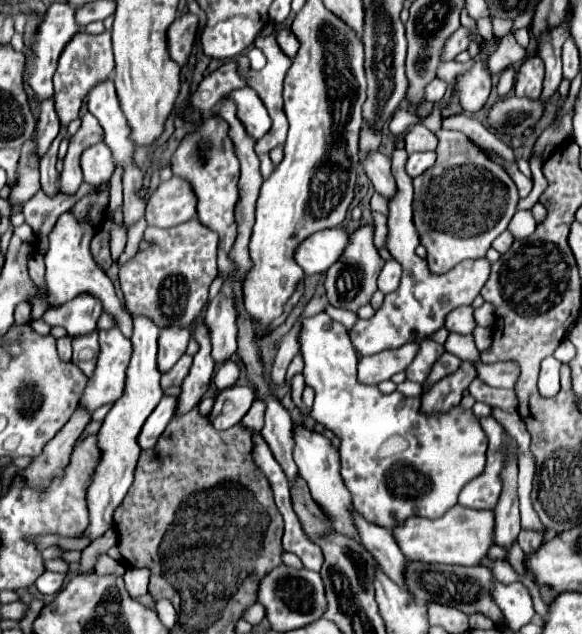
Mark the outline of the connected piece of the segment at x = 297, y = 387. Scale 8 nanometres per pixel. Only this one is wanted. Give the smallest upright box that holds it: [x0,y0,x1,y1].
[291,373,308,414]

